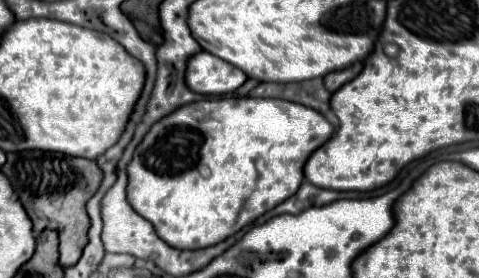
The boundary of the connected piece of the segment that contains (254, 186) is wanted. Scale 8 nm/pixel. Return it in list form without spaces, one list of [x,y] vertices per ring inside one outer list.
[[[214,98],[214,100],[202,100],[196,104],[182,106],[176,112],[172,112],[170,116],[156,122],[150,128],[150,132],[144,136],[144,140],[138,144],[134,158],[128,164],[128,202],[140,216],[144,216],[146,220],[150,220],[154,224],[158,236],[166,244],[180,248],[180,250],[198,250],[198,248],[214,246],[214,244],[226,240],[228,236],[234,236],[244,226],[252,224],[258,216],[272,210],[282,200],[286,200],[290,194],[294,194],[302,184],[302,178],[304,178],[302,168],[304,168],[306,160],[310,158],[310,154],[314,150],[318,150],[326,140],[332,138],[334,130],[336,128],[320,112],[316,112],[308,106],[288,102],[288,100],[278,100],[278,98]]]

